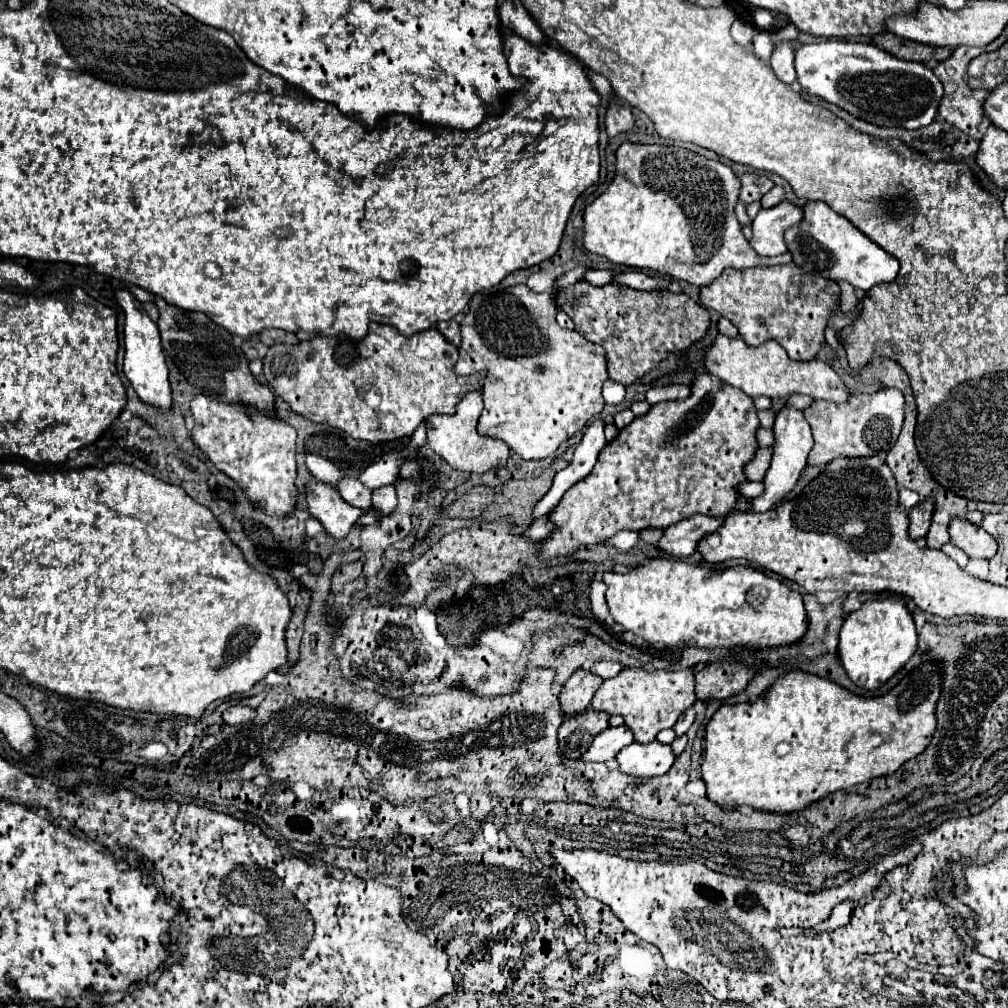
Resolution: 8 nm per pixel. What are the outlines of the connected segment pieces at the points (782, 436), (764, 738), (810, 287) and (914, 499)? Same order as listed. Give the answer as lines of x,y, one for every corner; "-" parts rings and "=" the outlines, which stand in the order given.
781,408
777,418
775,418
775,444
773,444
773,458
771,458
771,466
763,478
765,484
765,492
759,498
751,500
751,510
753,512
767,512
773,504
777,504
781,498
785,498
797,484
801,470
805,468
805,460
809,450
813,448
813,436
811,436
811,428
807,424
807,420
803,418
801,410
795,408
=
925,662
881,698
855,696
827,678
789,672
777,678
757,702
723,704
709,720
701,762
707,798
729,808
749,806
761,812
791,814
805,810
837,790
893,774
929,746
935,732
935,704
939,694
941,666
937,662
=
797,264
755,266
745,270
723,270
711,286
701,288
701,304
713,308
733,322
749,346
777,340
787,356
797,362
813,360
823,344
823,332
839,306
839,286
821,276
811,276
=
901,488
901,490
899,490
899,500
897,500
897,502
901,502
901,506
903,506
905,510
911,510
915,504
921,502
921,496
915,494
915,492
909,490
909,488

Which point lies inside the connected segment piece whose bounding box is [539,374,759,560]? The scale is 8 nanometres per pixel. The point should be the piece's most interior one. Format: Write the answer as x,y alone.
684,458

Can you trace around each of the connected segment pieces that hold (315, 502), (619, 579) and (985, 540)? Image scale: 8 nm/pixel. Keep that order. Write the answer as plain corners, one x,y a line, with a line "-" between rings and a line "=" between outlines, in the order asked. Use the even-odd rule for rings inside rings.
311,482
305,494
307,494
309,512
323,524
325,532
335,540
347,538
357,518
363,514
369,514
369,512
349,506
333,486
323,484
323,482
319,484
=
653,558
639,568
631,568
627,574
605,572
603,582
607,584
607,604
615,622
649,644
661,642
669,648
677,644
707,650
735,646
749,650
763,650
765,646
777,648
799,642
809,622
803,596
797,590
753,568
725,568
713,572
707,566
693,566
675,558
=
957,518
949,526
951,544
961,548
969,558
989,560
997,552
997,542
979,526
967,522
965,518

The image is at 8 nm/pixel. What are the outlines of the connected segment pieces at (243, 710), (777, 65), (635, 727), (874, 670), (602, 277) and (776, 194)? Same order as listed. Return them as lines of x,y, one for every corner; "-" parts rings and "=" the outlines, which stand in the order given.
231,706
223,712
223,720
227,724
247,724
255,718
255,710
253,708
247,708
247,706
=
783,42
779,46
775,46
773,54
771,54
771,68
777,74
777,78
785,84
793,84
795,82
795,66
793,66
793,44
791,42
=
625,668
615,678
609,678
601,684
591,700
593,712
619,714
625,720
625,726
633,732
635,742
653,742
657,732
671,728
677,718
695,704
695,676
687,668
683,672
665,672
665,670
641,670
=
889,596
883,600
865,602
859,610
851,612
839,634
839,660
847,672
847,676
865,690
877,690
889,678
897,674
897,670
915,654
917,650
917,632
915,622
899,596
=
589,269
583,276
583,280
593,286
603,286
605,284
609,284
613,276
615,276
615,274
610,270
=
775,186
775,188
761,200
761,206
763,206
763,208
773,208
775,204
779,204
779,202
783,202
783,200
785,200
783,188
781,188
781,186

